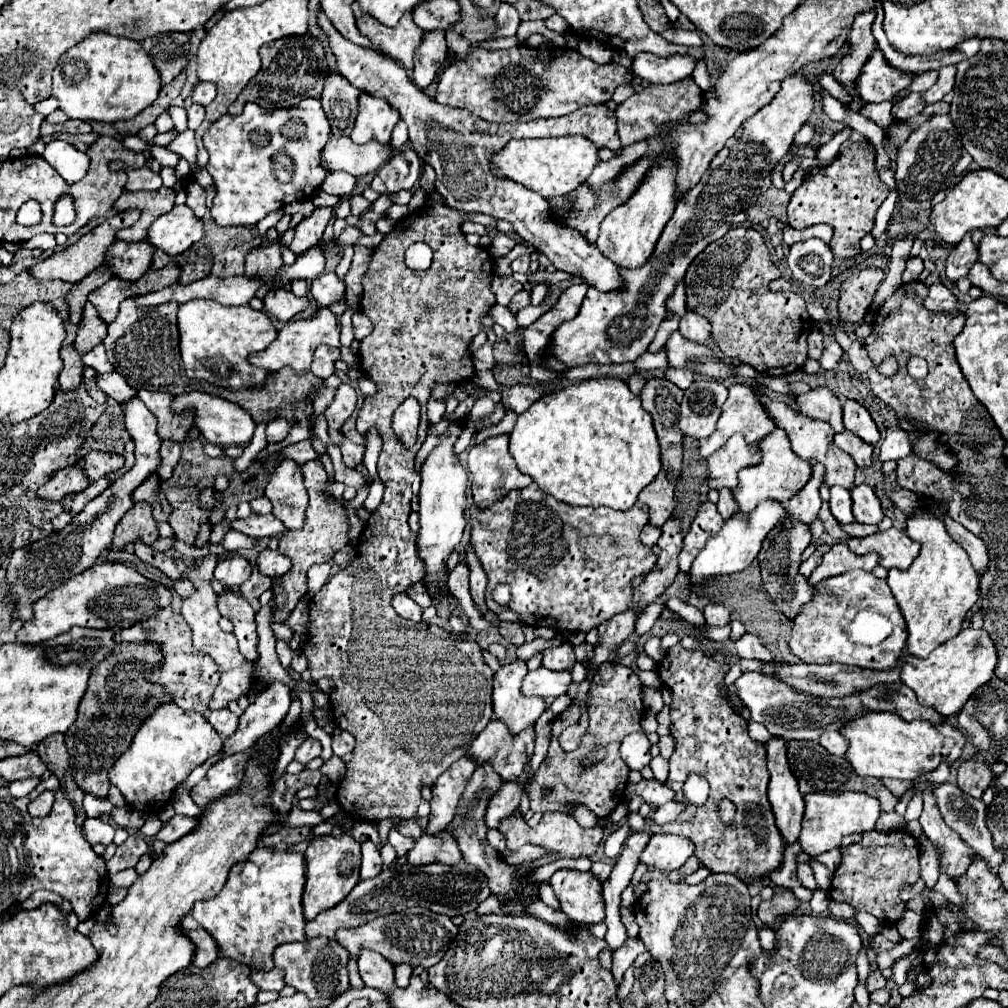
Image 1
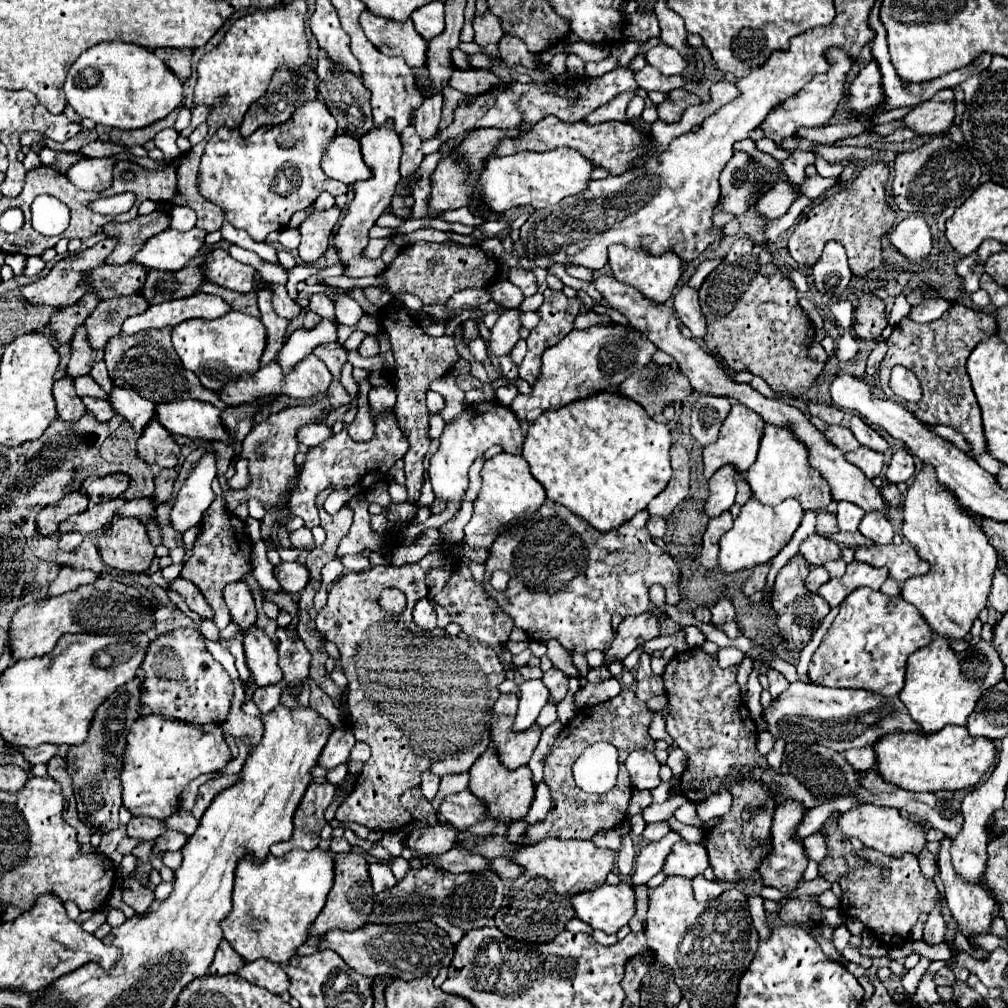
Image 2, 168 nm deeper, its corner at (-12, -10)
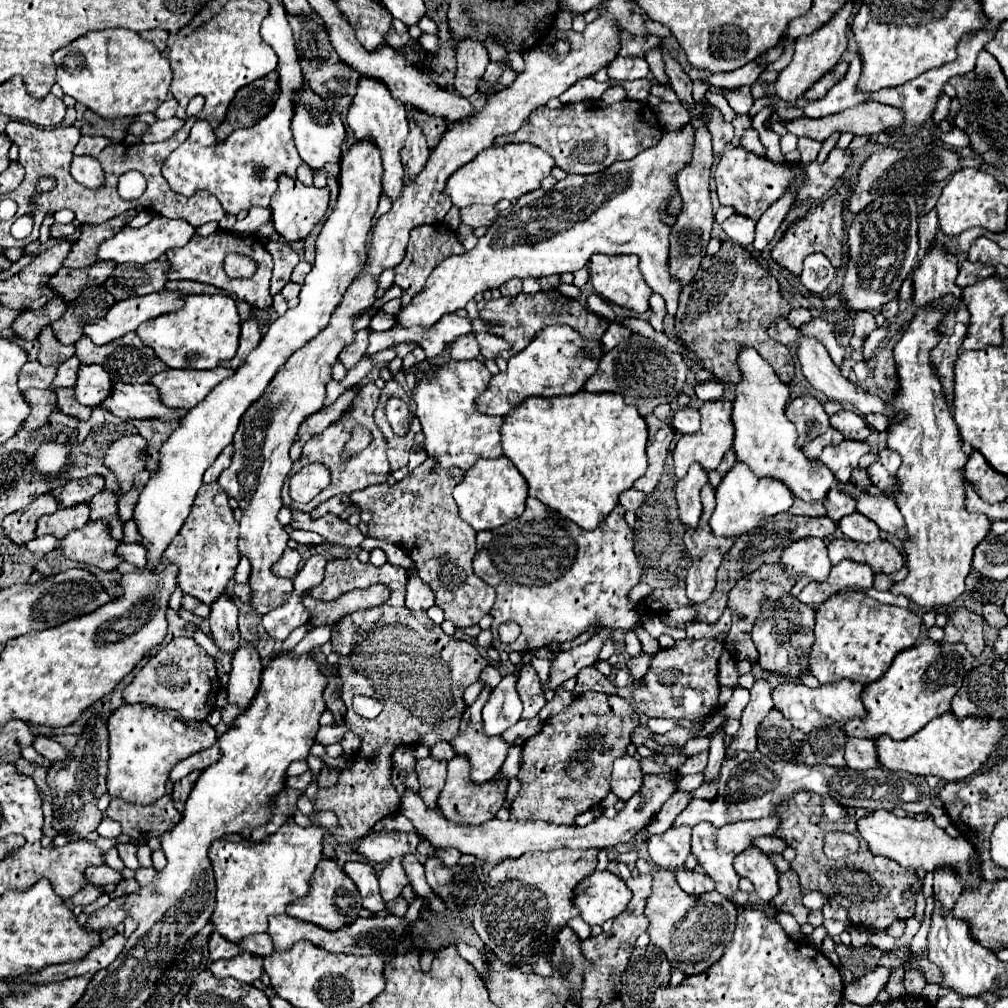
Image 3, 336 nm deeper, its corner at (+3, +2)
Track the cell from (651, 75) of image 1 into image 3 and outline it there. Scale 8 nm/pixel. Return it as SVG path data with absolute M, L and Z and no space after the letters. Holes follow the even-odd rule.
M616 56L608 64L608 76L614 80L636 80L636 78L646 78L648 74L650 74L650 68L644 58Z

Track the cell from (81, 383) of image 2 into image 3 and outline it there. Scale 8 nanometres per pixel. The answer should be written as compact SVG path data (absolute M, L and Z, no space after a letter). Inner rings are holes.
M38 360L24 364L20 370L20 390L26 392L28 388L50 388L56 378L56 368L42 366Z

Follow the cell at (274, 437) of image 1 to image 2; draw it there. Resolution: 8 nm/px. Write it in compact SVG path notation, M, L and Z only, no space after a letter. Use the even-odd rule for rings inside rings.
M309 424L309 426L303 426L299 430L297 440L299 440L299 444L305 444L305 446L313 448L313 446L319 446L321 442L325 442L331 436L333 436L333 432L331 432L329 426L325 426L325 424Z

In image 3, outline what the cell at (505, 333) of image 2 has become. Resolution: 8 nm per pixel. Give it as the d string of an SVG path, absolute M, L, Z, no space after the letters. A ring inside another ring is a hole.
M464 334L458 340L450 344L450 356L454 360L474 360L480 356L480 344L476 340L476 334Z

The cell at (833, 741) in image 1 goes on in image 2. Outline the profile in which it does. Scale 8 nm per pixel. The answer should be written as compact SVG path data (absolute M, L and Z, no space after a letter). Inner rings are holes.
M861 748L861 750L847 750L845 752L845 760L859 772L865 770L875 770L877 768L877 760L875 760L875 752L873 748Z

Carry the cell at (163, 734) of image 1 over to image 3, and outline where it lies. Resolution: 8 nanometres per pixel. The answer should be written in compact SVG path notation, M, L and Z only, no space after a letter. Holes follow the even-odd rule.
M122 704L108 718L110 734L110 760L106 786L112 798L122 798L126 802L154 804L166 794L166 780L170 770L184 758L210 748L216 744L218 736L214 728L202 722L184 722L174 718L170 712L142 706L142 704Z

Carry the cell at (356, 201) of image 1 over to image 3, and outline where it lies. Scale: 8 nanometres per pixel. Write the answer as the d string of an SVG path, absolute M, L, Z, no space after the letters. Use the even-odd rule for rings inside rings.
M472 204L460 210L460 218L464 224L478 228L478 226L490 226L496 218L496 208L494 206L480 206L480 204Z

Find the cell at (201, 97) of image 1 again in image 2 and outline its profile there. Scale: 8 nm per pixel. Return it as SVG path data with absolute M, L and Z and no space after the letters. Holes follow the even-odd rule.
M195 106L193 110L191 110L192 118L190 122L189 128L185 128L180 132L181 136L190 136L191 132L199 126L202 122L207 120L207 116L211 114L211 110L213 108L209 108L209 106Z

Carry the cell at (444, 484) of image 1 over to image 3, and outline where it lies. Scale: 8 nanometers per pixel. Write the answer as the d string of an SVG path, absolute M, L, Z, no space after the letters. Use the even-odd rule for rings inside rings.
M480 360L446 362L436 372L426 372L430 380L418 382L412 394L414 414L426 436L424 448L440 468L458 466L466 471L478 458L498 458L502 454L500 428L504 416L488 416L476 408L476 398L488 388L490 372Z

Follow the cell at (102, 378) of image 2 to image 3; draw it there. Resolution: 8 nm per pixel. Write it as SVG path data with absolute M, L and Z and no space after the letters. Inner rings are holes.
M72 356L72 358L68 358L64 364L60 364L60 366L58 366L56 384L52 386L52 390L54 390L54 388L60 388L60 386L72 386L72 384L76 384L80 366L82 366L82 362L78 360L78 356Z

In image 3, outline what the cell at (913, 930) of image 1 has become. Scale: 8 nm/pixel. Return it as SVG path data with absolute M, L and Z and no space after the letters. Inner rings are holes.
M876 966L872 972L868 972L864 978L860 978L858 984L844 986L844 996L860 1006L868 1006L876 1000L880 988L886 986L890 978L890 970L886 966Z

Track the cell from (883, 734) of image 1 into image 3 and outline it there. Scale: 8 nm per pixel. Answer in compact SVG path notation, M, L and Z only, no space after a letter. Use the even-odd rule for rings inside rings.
M946 712L944 716L932 720L932 724L926 724L916 736L910 736L908 740L892 740L888 734L876 738L876 754L884 768L908 772L908 774L922 774L922 776L938 776L942 780L962 780L970 774L974 774L986 758L992 754L998 740L1004 736L1004 728L994 718L970 718L968 720L956 720L952 712Z

